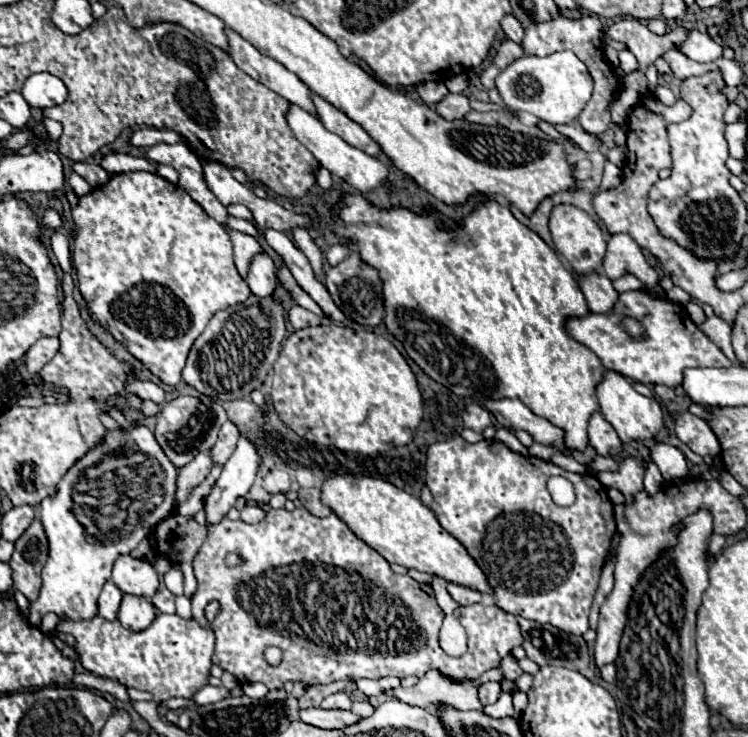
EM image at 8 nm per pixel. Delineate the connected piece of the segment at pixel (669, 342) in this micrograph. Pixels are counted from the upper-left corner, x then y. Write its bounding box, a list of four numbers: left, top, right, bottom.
[566,289,728,387]

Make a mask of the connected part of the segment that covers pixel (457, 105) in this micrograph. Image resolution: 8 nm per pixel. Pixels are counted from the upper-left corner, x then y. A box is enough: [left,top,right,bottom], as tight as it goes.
[436,95,470,121]

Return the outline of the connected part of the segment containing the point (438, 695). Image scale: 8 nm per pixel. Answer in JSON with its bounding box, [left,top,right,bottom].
[384,671,484,713]

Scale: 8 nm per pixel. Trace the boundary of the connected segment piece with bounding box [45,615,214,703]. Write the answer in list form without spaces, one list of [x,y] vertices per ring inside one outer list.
[[[158,615],[154,623],[140,633],[128,631],[120,625],[118,619],[106,621],[102,617],[92,617],[88,621],[60,621],[53,632],[45,634],[52,639],[59,632],[69,633],[76,641],[84,643],[84,649],[90,649],[90,665],[84,665],[94,675],[116,679],[122,685],[148,691],[156,703],[168,701],[170,697],[192,697],[198,689],[206,685],[214,633],[196,625],[196,621],[184,621],[176,615]]]

